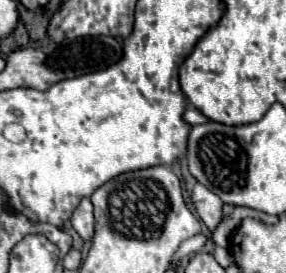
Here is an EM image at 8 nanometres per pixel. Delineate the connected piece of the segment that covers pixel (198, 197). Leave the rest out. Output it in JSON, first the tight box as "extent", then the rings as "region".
{"extent":[191,183,223,233],"region":[[[195,183],[193,191],[191,191],[191,201],[193,201],[193,207],[195,207],[197,215],[201,217],[201,221],[213,233],[217,229],[217,225],[221,223],[223,201],[215,193],[211,193],[207,187],[203,187],[201,183]]]}

